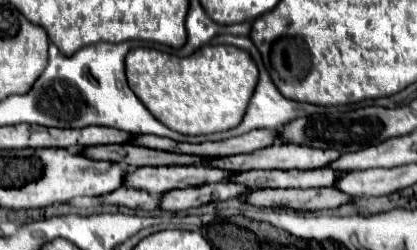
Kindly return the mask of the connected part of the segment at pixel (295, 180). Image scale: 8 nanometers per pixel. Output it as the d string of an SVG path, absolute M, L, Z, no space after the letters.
M317 168L317 170L249 170L237 174L237 180L231 182L241 182L249 188L321 188L321 186L335 186L335 182L343 176L345 172L335 170L335 168Z

